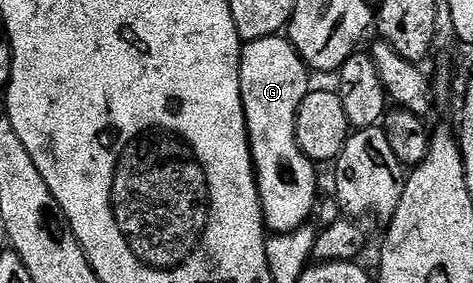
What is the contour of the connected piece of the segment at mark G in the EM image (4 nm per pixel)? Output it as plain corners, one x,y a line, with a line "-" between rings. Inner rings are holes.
276,36
274,38
253,40
242,47
239,56
239,83
241,84
241,96
243,97
243,111
247,121
247,139
251,142
251,159
255,162
255,180
259,184
259,199
263,205
263,221
268,231
277,234
288,234
290,230
296,230
299,226
304,225
310,219
307,217
315,210
315,197
319,194
319,178
315,175
315,170
317,170
316,163
310,162
305,156
305,152
301,152
301,148
297,144
297,128
295,127
297,112
309,92
307,74
309,75
309,67
303,63
303,57
295,51
293,44
286,37

